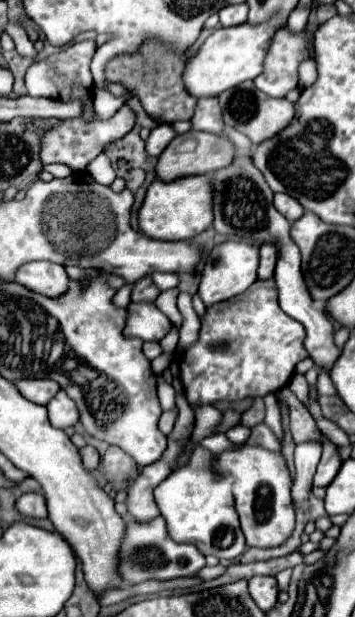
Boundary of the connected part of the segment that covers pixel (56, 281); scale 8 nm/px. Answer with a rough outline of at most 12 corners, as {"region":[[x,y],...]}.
{"region":[[28,262],[18,284],[48,298],[60,296],[70,278],[54,262]]}

